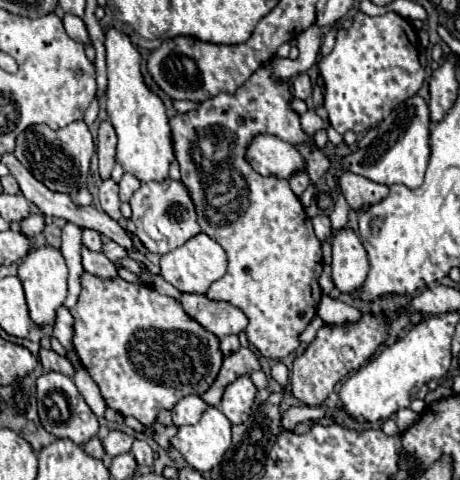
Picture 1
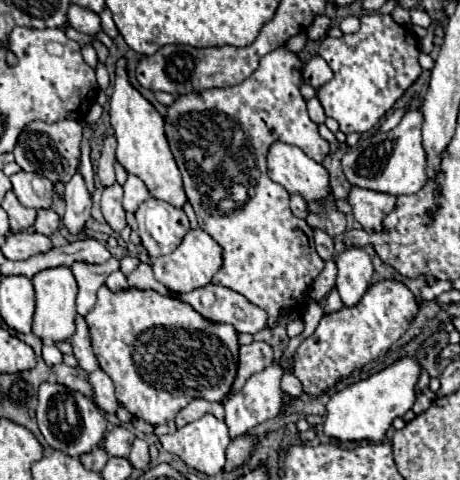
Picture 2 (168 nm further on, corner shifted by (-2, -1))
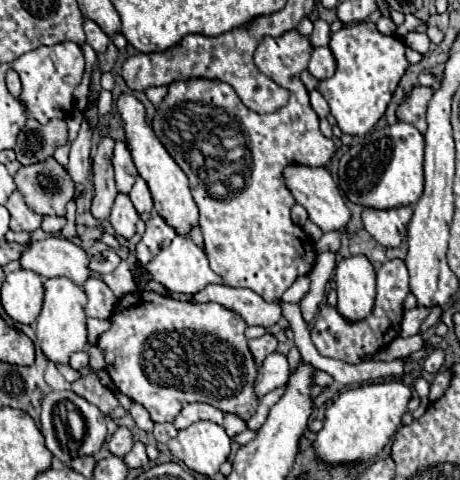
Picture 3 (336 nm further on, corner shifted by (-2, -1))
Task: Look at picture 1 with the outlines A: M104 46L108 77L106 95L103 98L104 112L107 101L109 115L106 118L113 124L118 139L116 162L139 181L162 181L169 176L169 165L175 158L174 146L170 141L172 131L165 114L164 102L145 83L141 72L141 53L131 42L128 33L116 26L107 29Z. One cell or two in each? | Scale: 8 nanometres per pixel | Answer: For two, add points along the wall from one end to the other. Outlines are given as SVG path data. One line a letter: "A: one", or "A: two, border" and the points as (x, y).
A: one

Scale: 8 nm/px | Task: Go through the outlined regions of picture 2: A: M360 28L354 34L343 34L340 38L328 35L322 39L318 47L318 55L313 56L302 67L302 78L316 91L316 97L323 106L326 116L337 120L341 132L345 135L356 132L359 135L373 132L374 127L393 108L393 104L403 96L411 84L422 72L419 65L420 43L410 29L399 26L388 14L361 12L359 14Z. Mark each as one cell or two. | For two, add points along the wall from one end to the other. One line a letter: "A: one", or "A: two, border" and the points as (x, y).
A: two, border (318, 55), (325, 60), (332, 75), (316, 91)

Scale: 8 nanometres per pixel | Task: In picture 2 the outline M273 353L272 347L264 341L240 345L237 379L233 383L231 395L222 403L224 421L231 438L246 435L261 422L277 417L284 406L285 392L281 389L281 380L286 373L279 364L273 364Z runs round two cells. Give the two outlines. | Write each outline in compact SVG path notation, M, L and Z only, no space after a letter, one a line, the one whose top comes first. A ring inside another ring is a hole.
M251 342L240 345L237 379L233 383L232 393L239 392L251 375L261 372L274 362L272 347L267 342Z
M271 363L261 372L251 375L239 392L231 393L228 399L222 403L225 412L224 421L231 438L246 435L248 431L261 424L261 422L277 417L284 406L285 392L281 389L281 380L284 374L286 373L279 364Z

